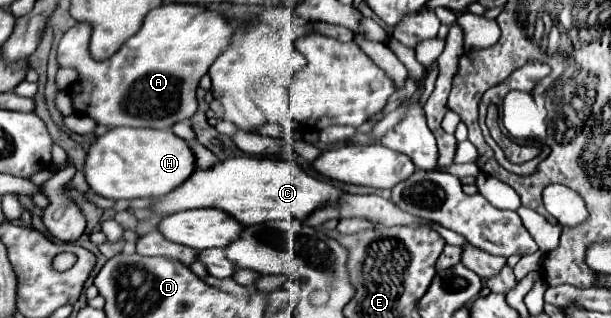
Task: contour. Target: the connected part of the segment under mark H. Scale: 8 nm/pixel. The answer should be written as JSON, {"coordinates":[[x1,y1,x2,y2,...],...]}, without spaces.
{"coordinates":[[114,127,90,145,84,163,90,191,112,201,166,195,182,185,192,171,194,153,184,139,166,129]]}

